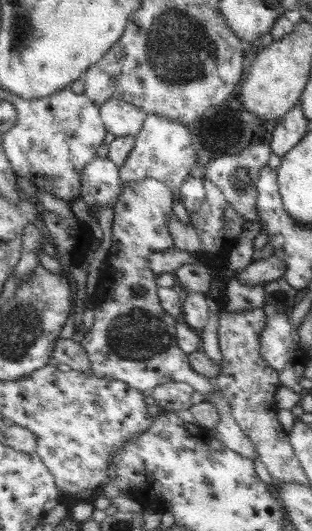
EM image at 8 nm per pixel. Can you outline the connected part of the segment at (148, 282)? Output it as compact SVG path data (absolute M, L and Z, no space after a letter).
M147 178L123 183L123 191L114 205L112 244L105 259L105 272L100 274L96 286L91 290L94 323L91 330L83 334L80 344L92 361L88 374L110 380L121 380L139 391L153 390L163 383L173 381L190 383L204 399L221 390L209 376L203 375L189 363L189 353L183 351L177 339L176 320L165 311L158 295L157 273L150 266L151 255L176 247L176 240L168 228L168 217L173 211L173 190L160 179Z

